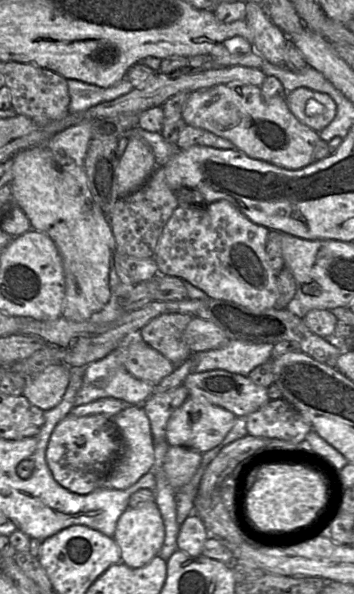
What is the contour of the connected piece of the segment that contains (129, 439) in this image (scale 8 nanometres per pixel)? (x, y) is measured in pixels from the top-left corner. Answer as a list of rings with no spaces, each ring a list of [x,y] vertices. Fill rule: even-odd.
[[[129,406],[111,418],[118,432],[122,450],[118,460],[102,480],[99,488],[124,490],[151,471],[154,463],[154,441],[149,418],[142,406]]]

